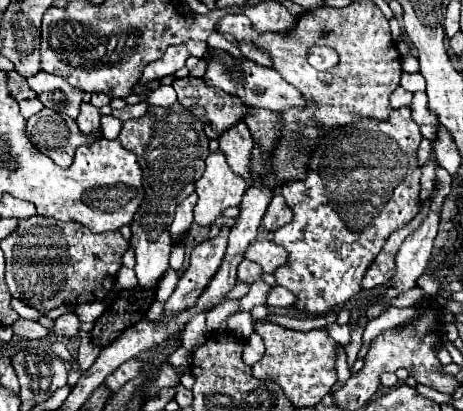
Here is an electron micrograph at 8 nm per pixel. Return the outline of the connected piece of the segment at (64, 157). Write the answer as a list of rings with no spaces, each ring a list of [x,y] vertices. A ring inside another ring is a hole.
[[[44,107],[26,121],[26,137],[56,165],[70,167],[76,147],[98,141],[102,137],[102,129],[94,131],[94,135],[82,135],[76,121],[68,115],[58,115],[58,111]]]

